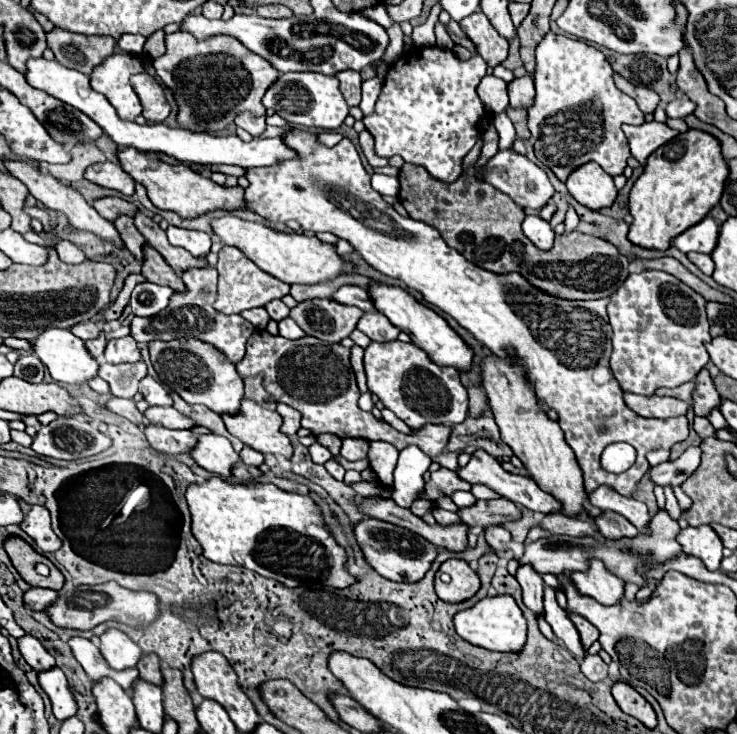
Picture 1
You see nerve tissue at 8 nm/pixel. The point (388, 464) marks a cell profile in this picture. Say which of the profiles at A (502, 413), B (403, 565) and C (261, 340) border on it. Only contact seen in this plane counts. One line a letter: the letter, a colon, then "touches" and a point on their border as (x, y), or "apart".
A: apart
B: apart
C: touches (387, 442)

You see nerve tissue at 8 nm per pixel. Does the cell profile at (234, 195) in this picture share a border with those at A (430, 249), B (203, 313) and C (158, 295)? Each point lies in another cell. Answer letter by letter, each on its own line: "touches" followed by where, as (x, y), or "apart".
A: touches (244, 198)
B: apart
C: apart

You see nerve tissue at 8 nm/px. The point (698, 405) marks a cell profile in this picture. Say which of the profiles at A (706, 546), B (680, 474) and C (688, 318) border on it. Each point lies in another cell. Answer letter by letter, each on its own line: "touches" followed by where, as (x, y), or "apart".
A: apart
B: apart
C: touches (698, 372)

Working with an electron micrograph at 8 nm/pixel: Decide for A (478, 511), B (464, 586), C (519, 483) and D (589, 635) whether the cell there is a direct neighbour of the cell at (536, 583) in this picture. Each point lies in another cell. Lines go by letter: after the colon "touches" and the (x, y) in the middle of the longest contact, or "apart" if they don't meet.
A: apart
B: apart
C: apart
D: apart

